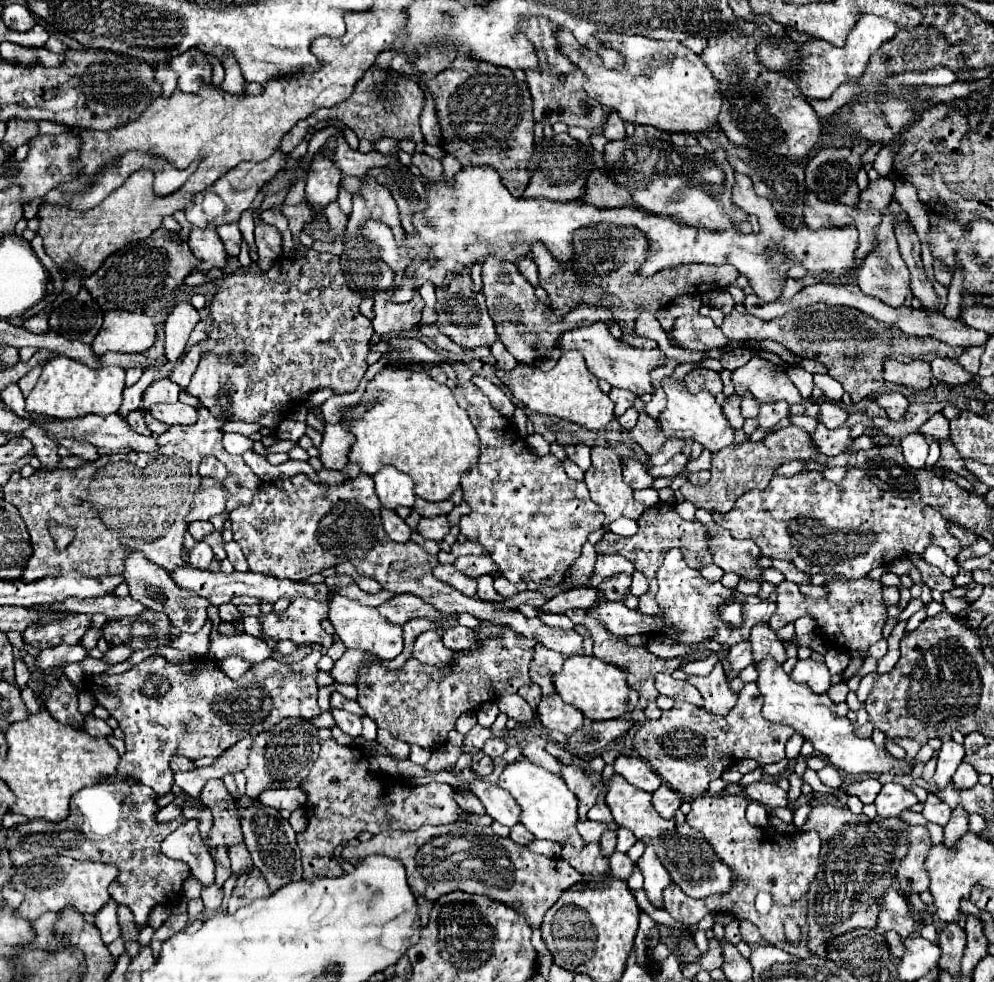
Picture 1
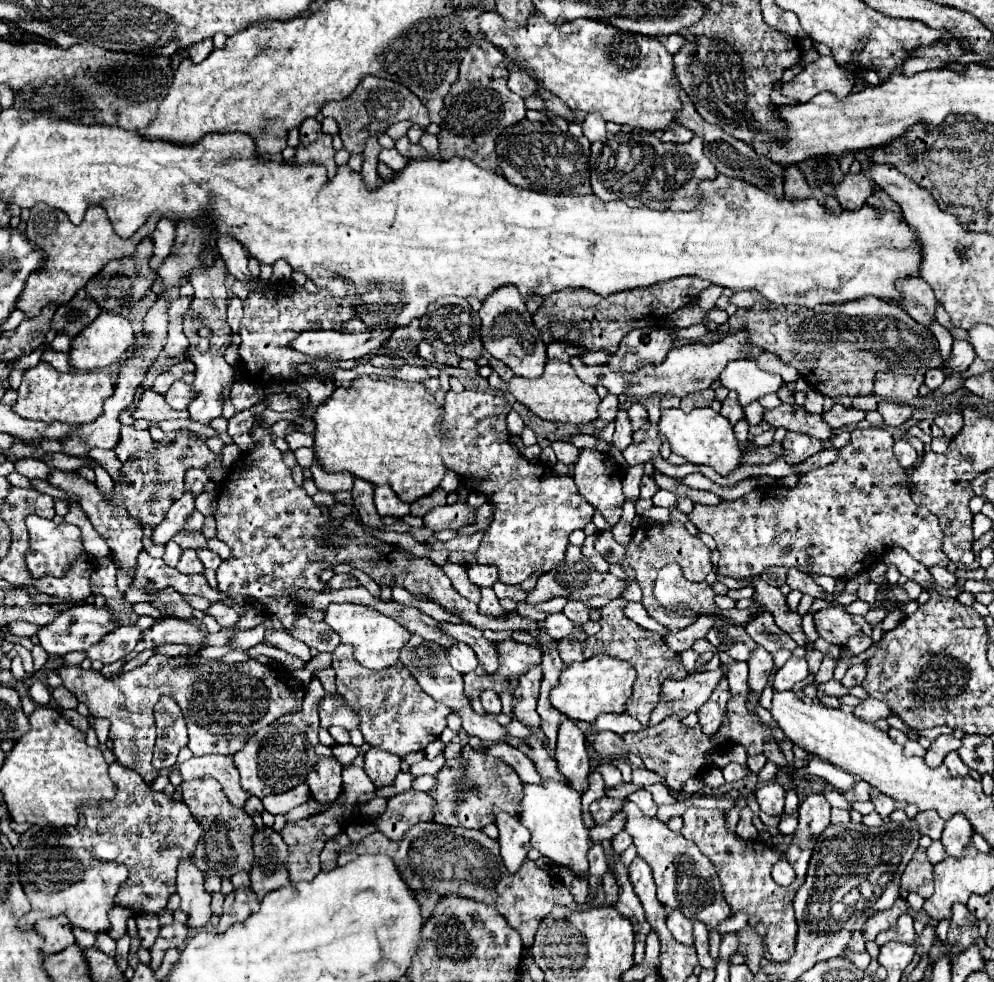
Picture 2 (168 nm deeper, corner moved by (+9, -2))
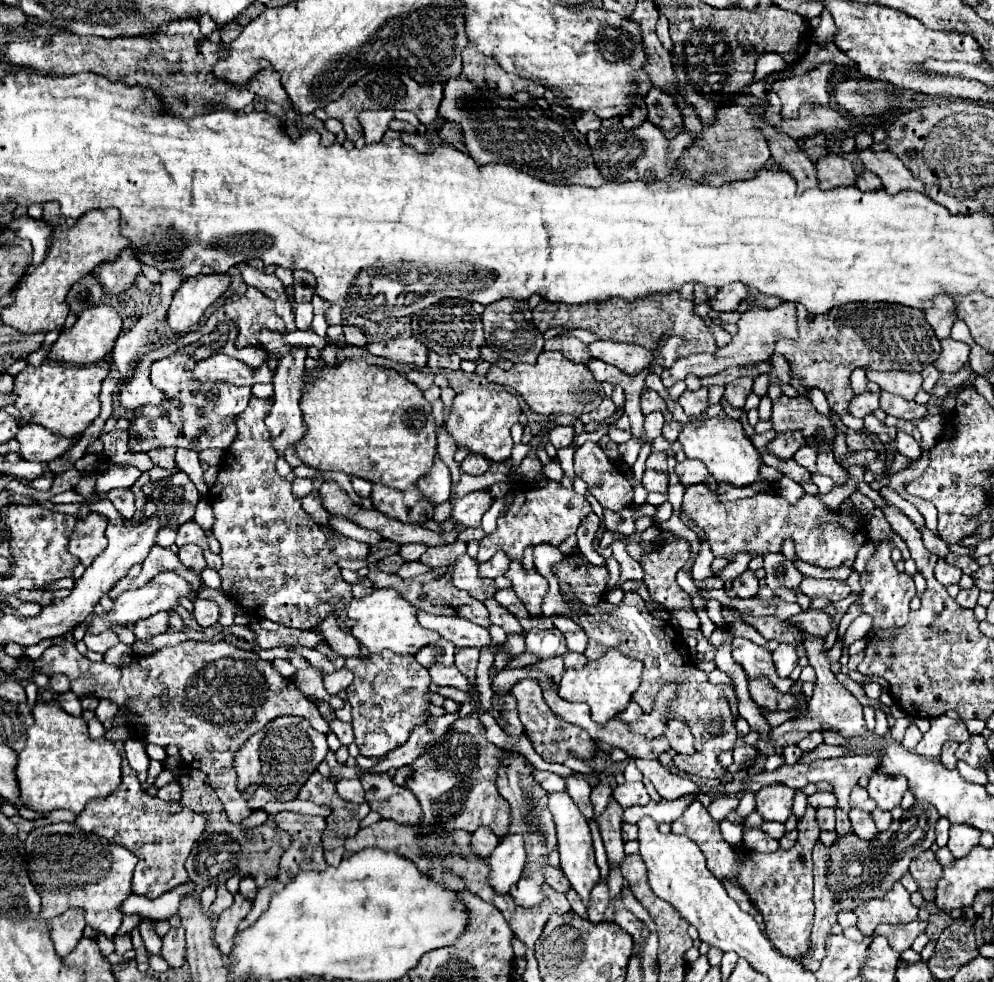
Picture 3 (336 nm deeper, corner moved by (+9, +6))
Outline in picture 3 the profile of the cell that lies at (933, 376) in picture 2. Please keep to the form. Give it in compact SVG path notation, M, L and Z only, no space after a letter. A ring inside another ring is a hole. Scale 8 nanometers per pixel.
M926 366L922 372L922 378L924 378L924 384L922 384L922 390L926 390L926 392L930 392L932 388L934 388L934 384L936 384L936 380L938 380L938 376L940 376L940 372L936 370L936 366Z

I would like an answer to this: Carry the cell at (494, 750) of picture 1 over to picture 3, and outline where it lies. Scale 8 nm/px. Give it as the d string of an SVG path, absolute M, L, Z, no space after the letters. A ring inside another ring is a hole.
M534 770L534 776L536 776L536 782L538 782L546 792L564 792L564 790L566 790L566 780L560 778L558 774Z

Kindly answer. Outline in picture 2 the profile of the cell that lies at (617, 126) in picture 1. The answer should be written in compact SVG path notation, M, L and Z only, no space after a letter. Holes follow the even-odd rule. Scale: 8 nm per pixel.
M592 112L586 116L586 120L582 122L582 130L584 130L584 136L590 140L590 142L604 142L606 140L606 122L602 118L600 112Z

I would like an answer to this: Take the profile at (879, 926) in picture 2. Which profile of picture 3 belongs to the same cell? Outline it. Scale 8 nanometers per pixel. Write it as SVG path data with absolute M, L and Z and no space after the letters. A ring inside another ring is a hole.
M896 882L882 898L872 898L854 910L858 918L858 930L864 936L872 936L878 924L908 924L918 918L918 908L910 902L910 892Z

